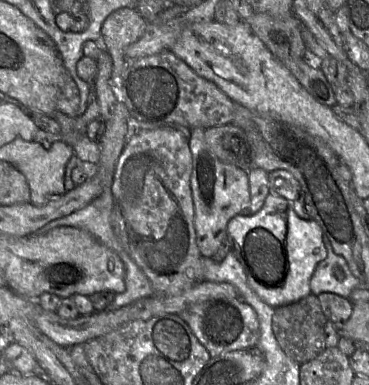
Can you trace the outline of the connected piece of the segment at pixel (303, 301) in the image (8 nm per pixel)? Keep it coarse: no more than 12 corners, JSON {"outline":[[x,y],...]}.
{"outline":[[310,293],[274,309],[272,331],[298,364],[324,349],[324,316]]}

